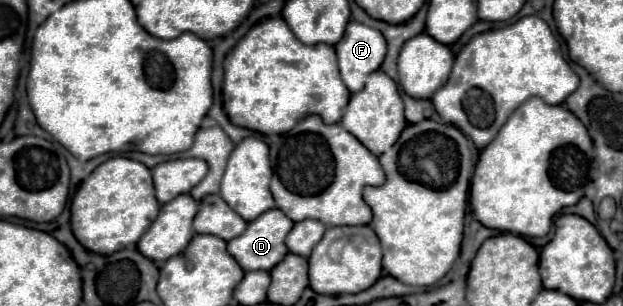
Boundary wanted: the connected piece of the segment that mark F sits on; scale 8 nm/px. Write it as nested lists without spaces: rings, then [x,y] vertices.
[[[349,21],[343,39],[335,45],[339,59],[339,73],[351,93],[363,89],[369,73],[377,71],[385,59],[385,37],[363,23]]]

